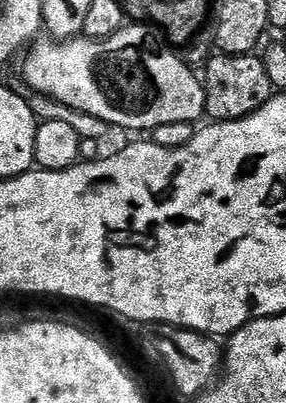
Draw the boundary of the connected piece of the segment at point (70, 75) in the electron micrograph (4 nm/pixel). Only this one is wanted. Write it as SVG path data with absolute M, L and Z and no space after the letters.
M126 25L119 33L106 39L78 37L64 41L34 42L24 52L25 64L21 67L21 75L31 90L38 91L38 96L51 98L70 112L78 111L98 118L113 129L122 127L125 131L149 133L159 125L200 124L206 118L206 113L205 89L198 72L196 75L179 56L164 51L153 40L148 29L145 25Z

